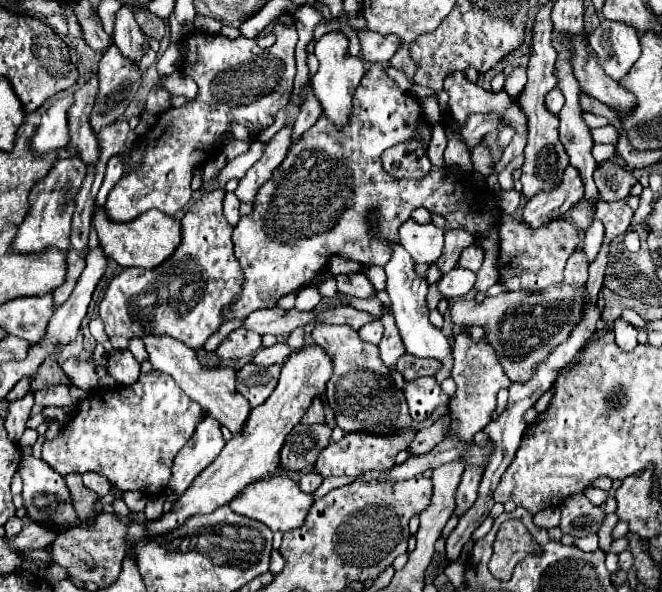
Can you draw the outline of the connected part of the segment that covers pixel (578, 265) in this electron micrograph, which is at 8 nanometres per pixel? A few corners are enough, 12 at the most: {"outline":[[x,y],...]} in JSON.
{"outline":[[577,248],[565,266],[565,280],[573,286],[587,282],[589,260]]}

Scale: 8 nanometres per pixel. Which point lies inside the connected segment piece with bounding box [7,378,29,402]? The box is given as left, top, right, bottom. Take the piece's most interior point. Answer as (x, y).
(20, 389)

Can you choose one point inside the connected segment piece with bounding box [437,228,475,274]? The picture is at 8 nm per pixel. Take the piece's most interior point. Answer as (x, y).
(455, 240)

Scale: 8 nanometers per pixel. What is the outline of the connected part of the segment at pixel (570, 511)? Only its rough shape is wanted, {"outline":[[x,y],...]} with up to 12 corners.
{"outline":[[575,494],[561,506],[561,530],[597,534],[601,506]]}

